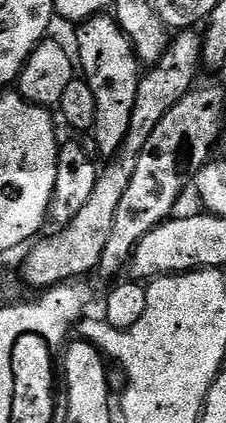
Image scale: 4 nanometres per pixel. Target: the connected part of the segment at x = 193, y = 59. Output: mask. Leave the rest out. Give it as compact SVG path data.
M191 29L178 32L172 38L164 57L142 76L127 137L124 138L123 145L116 154L106 162L108 164L105 167L103 165L98 172L91 199L77 212L73 220L57 231L59 233L45 239L38 238L28 248L30 251L25 259L25 275L23 274L24 282L28 286L30 283L31 286L37 287L36 289L48 289L60 283L78 280L85 276L83 274L91 270L95 271L100 266L103 248L107 245L114 225L115 211L119 207L123 193L127 191L131 177L134 176L139 153L143 151L143 146L147 145L147 140L159 121L196 84L195 77L199 69L201 70L203 60L201 58L202 38L195 34L197 33Z

